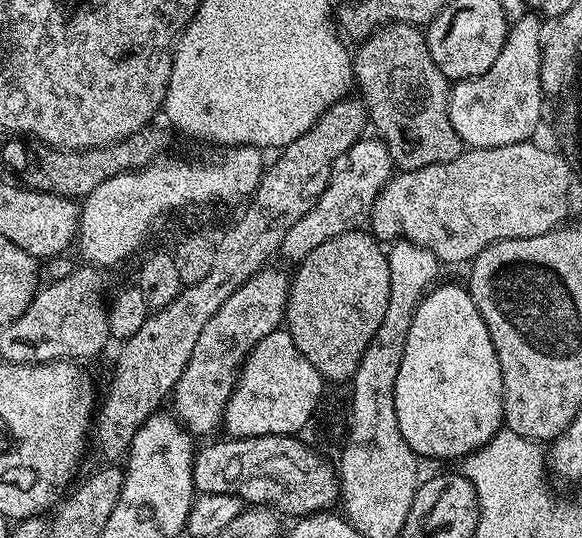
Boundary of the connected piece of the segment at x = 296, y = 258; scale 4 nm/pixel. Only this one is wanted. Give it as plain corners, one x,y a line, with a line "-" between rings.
377,137
359,139
344,157
344,166
331,175
330,184
324,189
316,205
308,209
308,213
304,213
304,217
300,217
300,221
296,221
296,225
292,225
288,233
284,233
281,258
286,258
291,265
297,265
304,257
308,257
308,253
312,253
312,249
316,249
316,245
324,245
324,241
351,230
361,215
362,218
369,216
376,197
386,188
395,171
394,158
388,153
381,139

